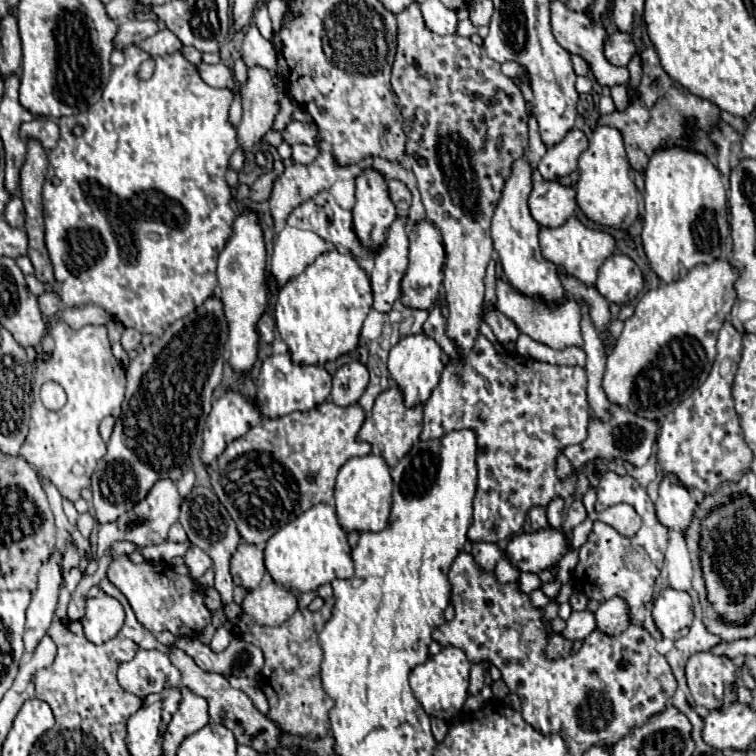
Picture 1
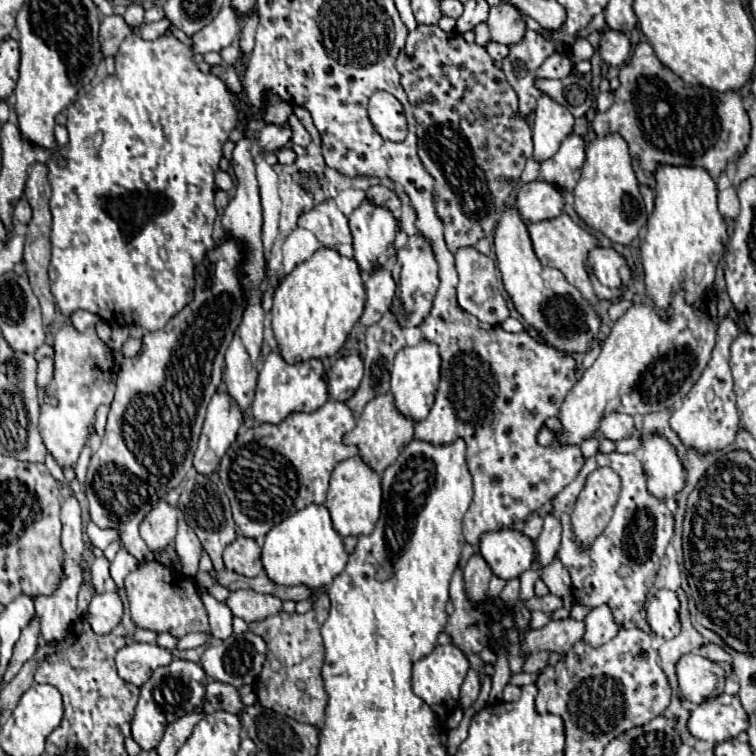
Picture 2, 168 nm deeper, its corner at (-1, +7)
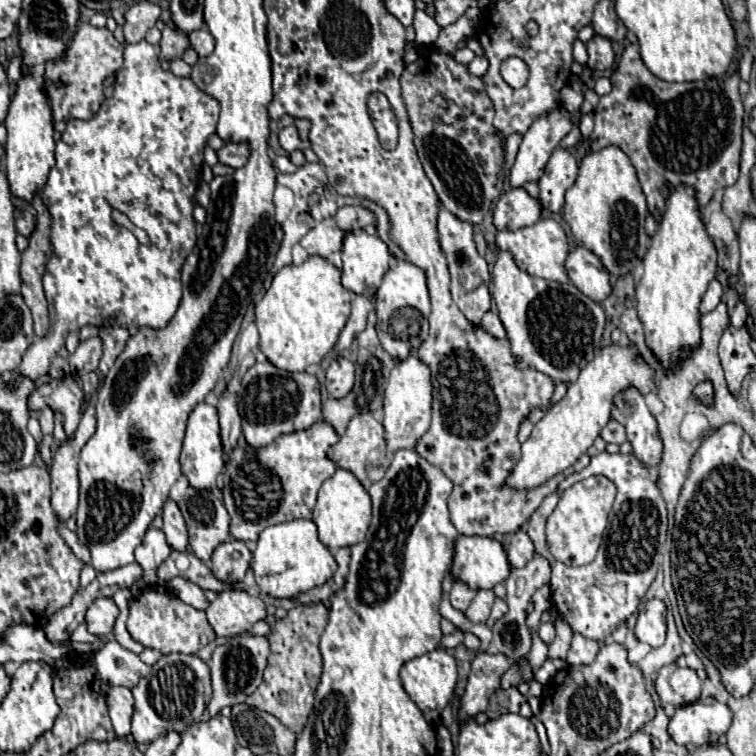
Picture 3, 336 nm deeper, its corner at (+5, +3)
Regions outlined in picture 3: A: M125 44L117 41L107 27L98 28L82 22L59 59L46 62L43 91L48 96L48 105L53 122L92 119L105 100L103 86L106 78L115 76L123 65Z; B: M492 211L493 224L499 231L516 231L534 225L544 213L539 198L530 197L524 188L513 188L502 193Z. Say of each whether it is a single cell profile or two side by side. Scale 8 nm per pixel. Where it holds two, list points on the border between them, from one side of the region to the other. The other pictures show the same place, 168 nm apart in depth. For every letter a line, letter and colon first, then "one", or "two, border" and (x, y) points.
A: one
B: one

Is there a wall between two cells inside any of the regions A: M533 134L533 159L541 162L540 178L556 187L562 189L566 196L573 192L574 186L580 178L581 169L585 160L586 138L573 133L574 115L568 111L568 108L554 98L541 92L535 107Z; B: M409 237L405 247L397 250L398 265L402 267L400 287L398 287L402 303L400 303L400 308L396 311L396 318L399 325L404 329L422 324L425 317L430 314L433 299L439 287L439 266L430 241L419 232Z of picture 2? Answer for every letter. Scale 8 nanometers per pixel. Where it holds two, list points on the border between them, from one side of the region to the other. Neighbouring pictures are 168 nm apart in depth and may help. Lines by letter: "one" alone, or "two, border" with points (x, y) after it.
A: two, border (572, 132), (560, 143), (557, 150), (551, 156), (540, 161)
B: one

